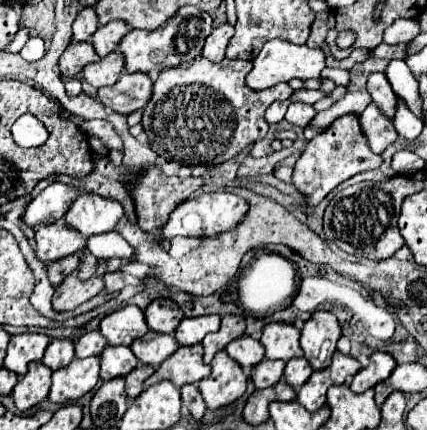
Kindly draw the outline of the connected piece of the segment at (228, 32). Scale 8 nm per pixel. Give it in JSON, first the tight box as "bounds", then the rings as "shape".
{"bounds":[203,23,235,63],"shape":[[[225,23],[225,25],[213,29],[211,35],[209,35],[207,41],[205,41],[203,57],[207,57],[207,59],[213,61],[213,63],[223,61],[223,59],[225,59],[225,49],[227,49],[227,45],[229,45],[233,33],[235,33],[235,29],[233,29],[229,23]]]}

